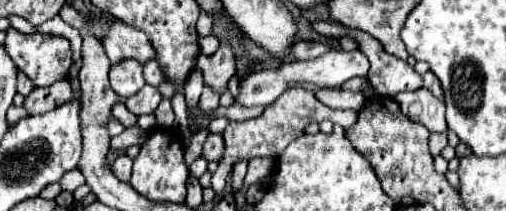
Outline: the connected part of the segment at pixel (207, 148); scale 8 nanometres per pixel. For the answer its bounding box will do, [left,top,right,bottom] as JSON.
[202,135,224,161]

